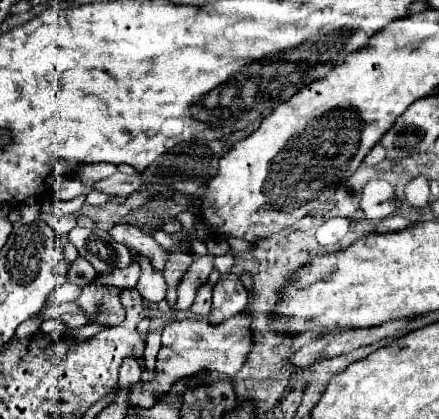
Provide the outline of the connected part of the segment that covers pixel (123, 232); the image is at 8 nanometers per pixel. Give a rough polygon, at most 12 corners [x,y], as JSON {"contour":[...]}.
{"contour":[[118,224],[110,230],[116,242],[152,260],[164,270],[170,250],[162,248],[140,226]]}

